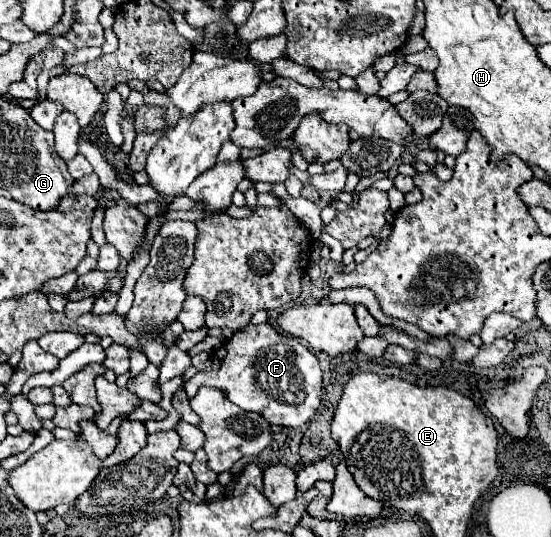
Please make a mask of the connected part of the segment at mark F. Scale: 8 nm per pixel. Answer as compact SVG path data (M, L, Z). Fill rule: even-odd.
M249 324L225 340L211 354L211 368L197 372L185 382L187 396L193 398L201 386L217 388L239 408L261 414L269 424L289 428L303 426L317 412L323 392L315 354L297 338L275 330L271 324Z

